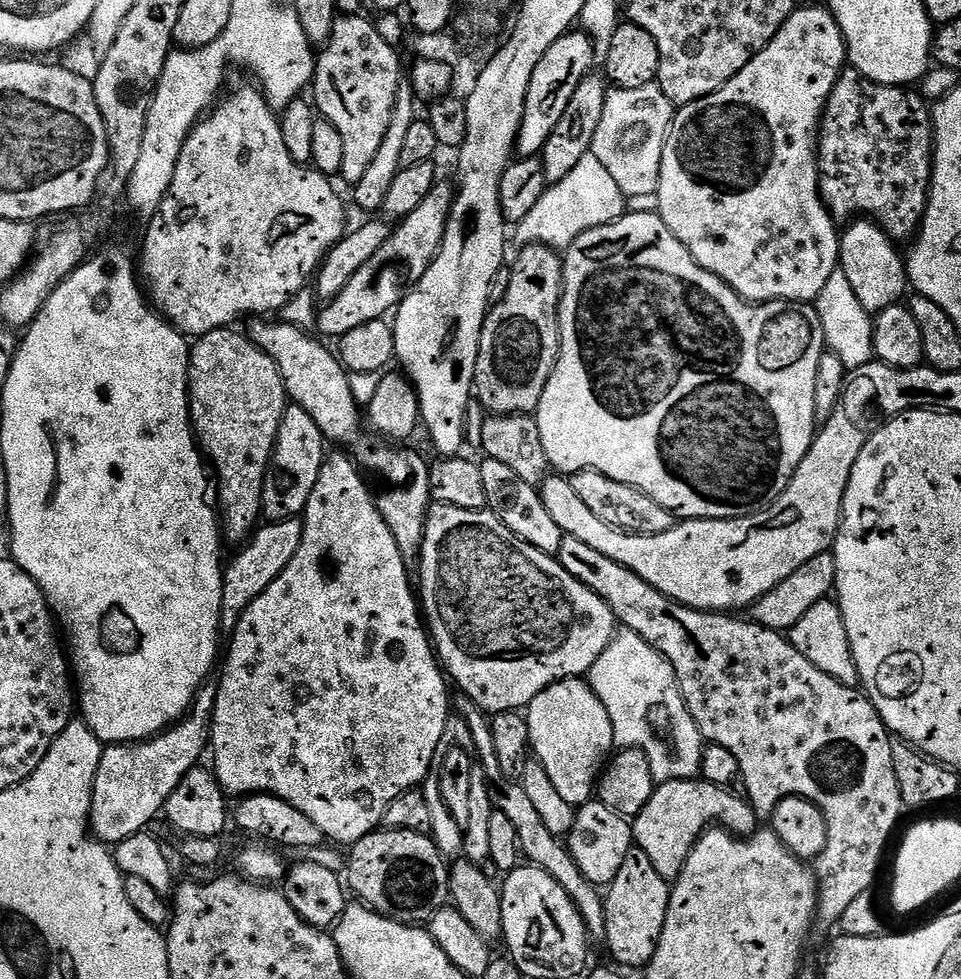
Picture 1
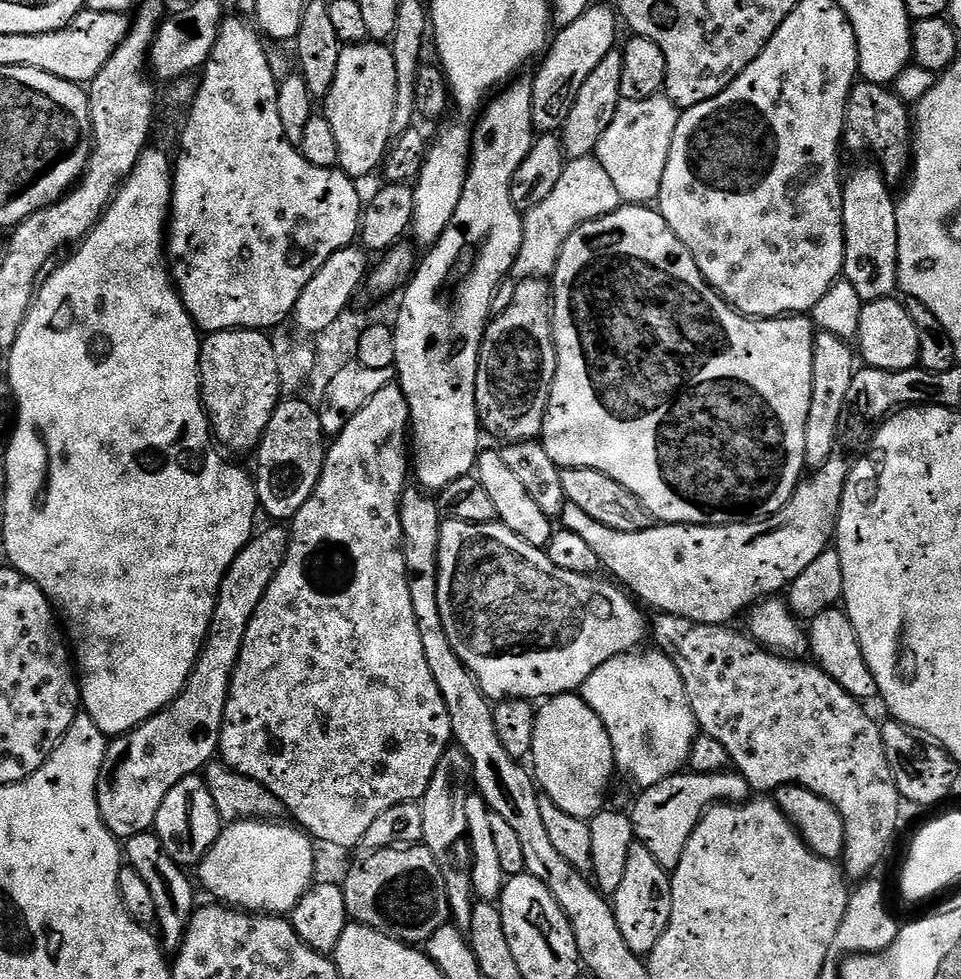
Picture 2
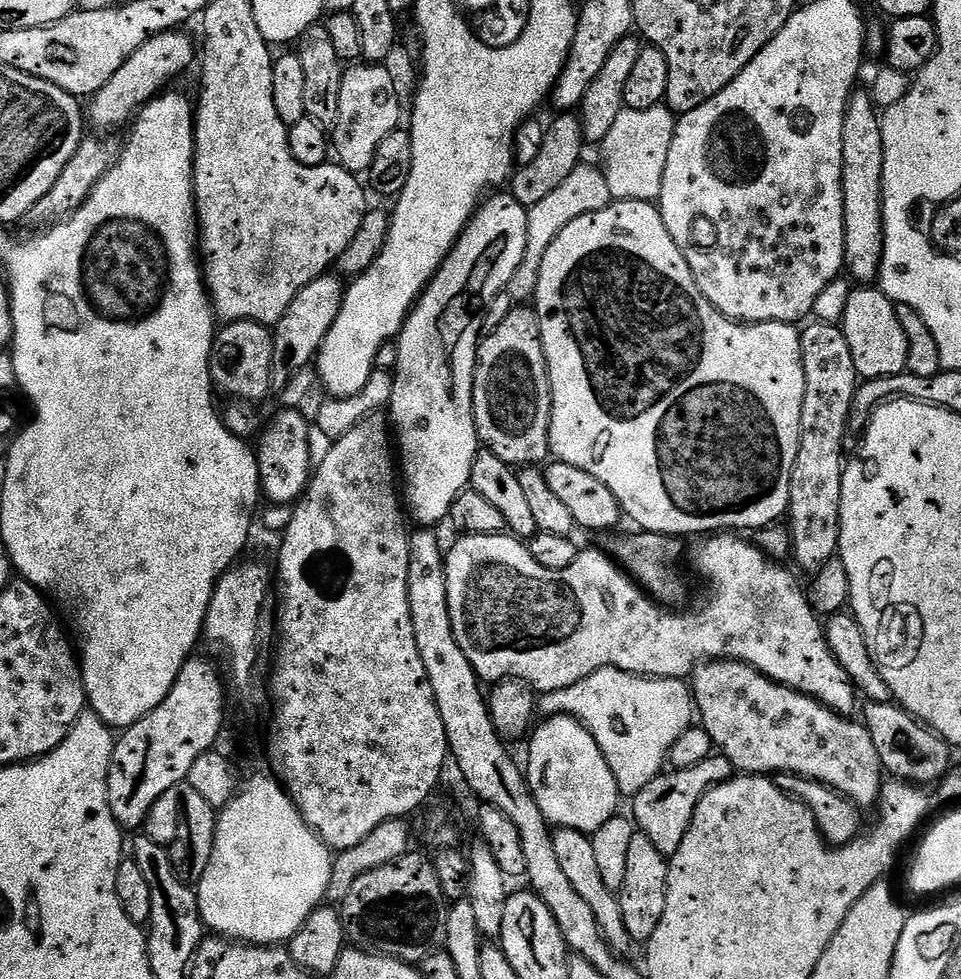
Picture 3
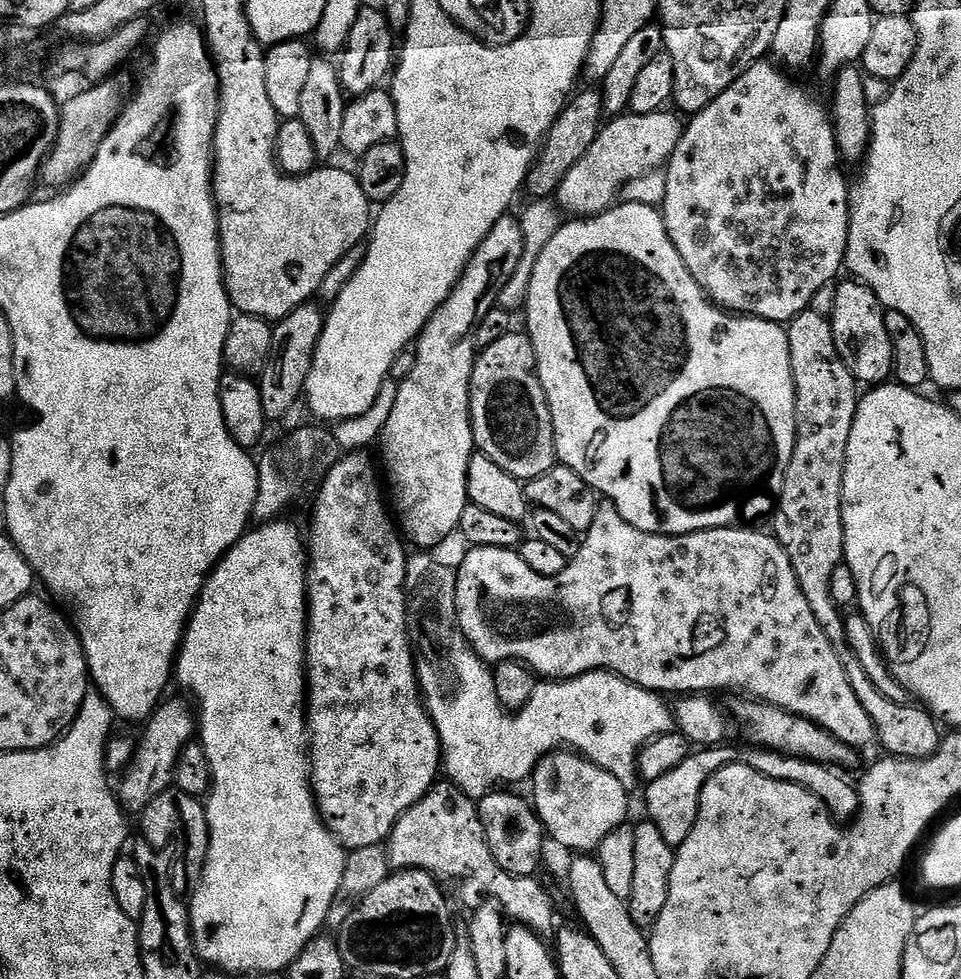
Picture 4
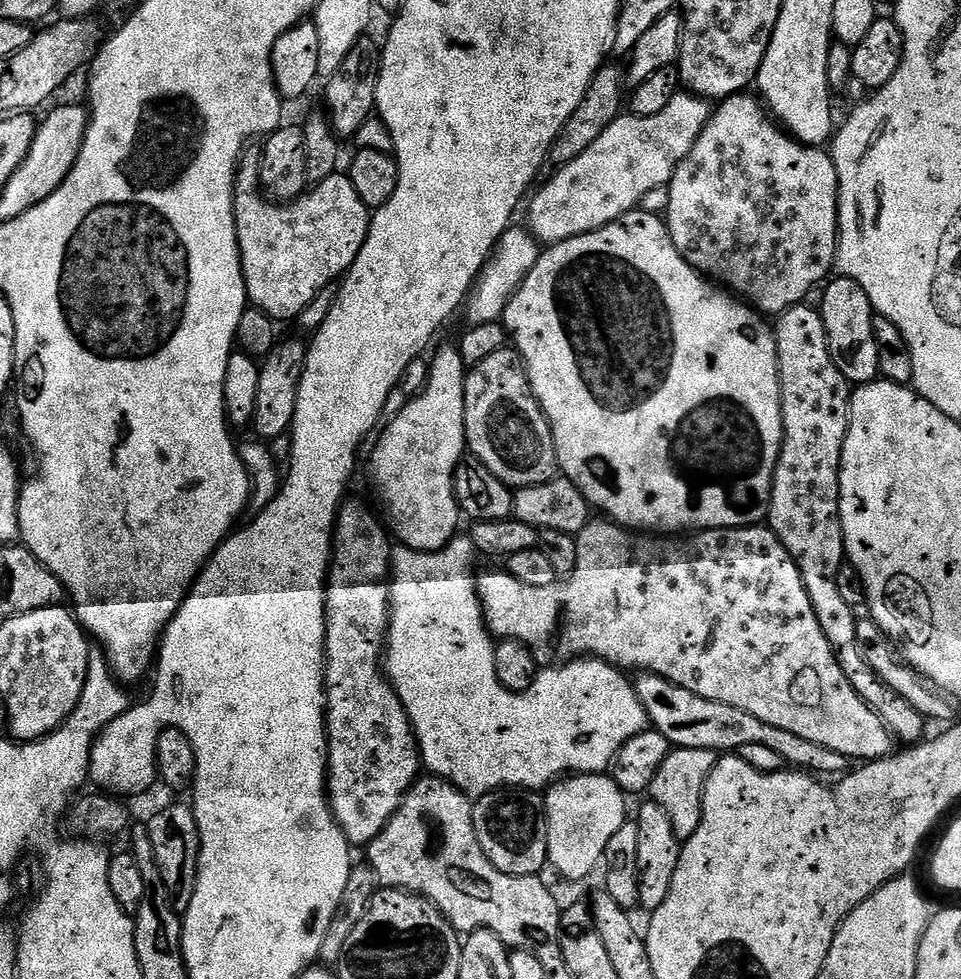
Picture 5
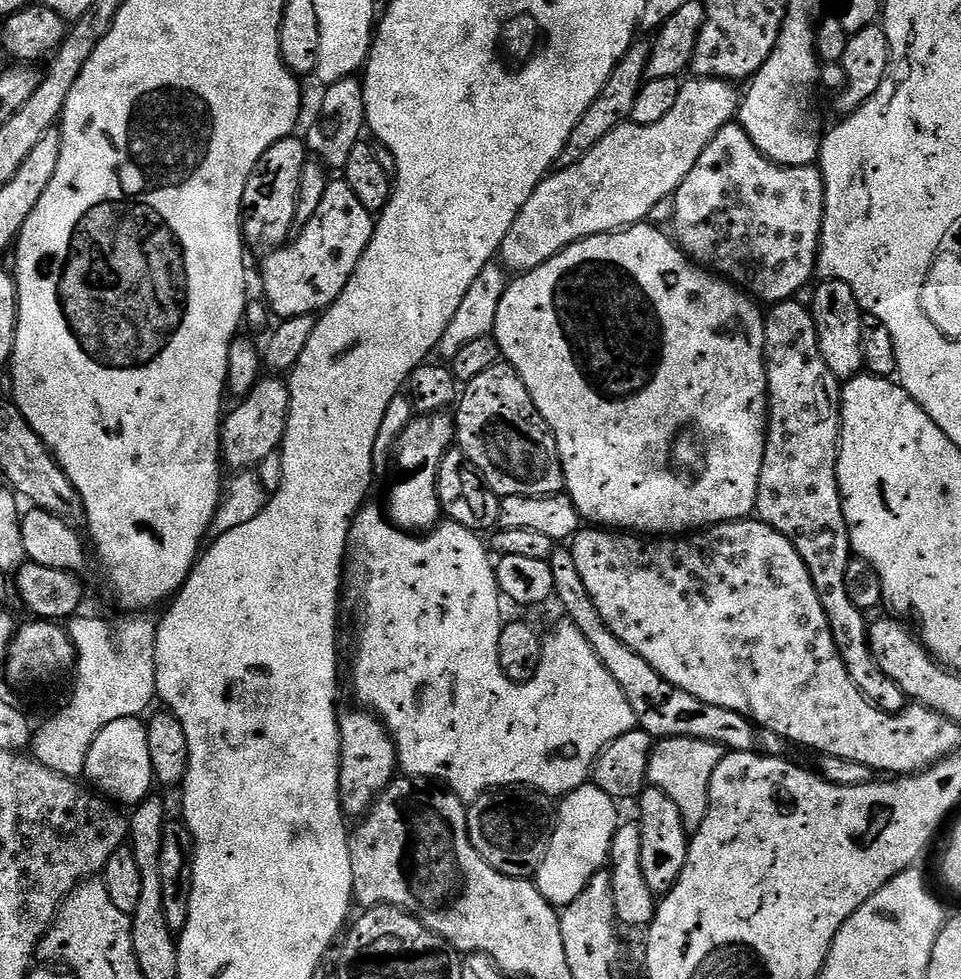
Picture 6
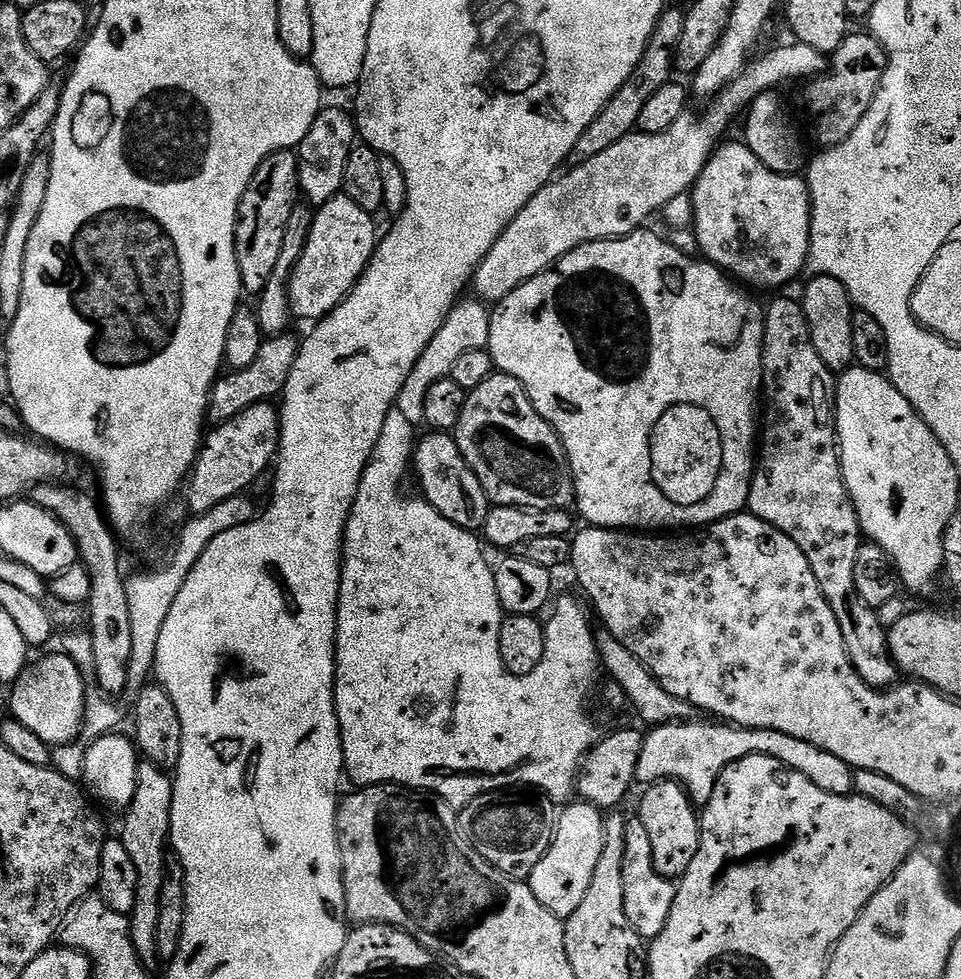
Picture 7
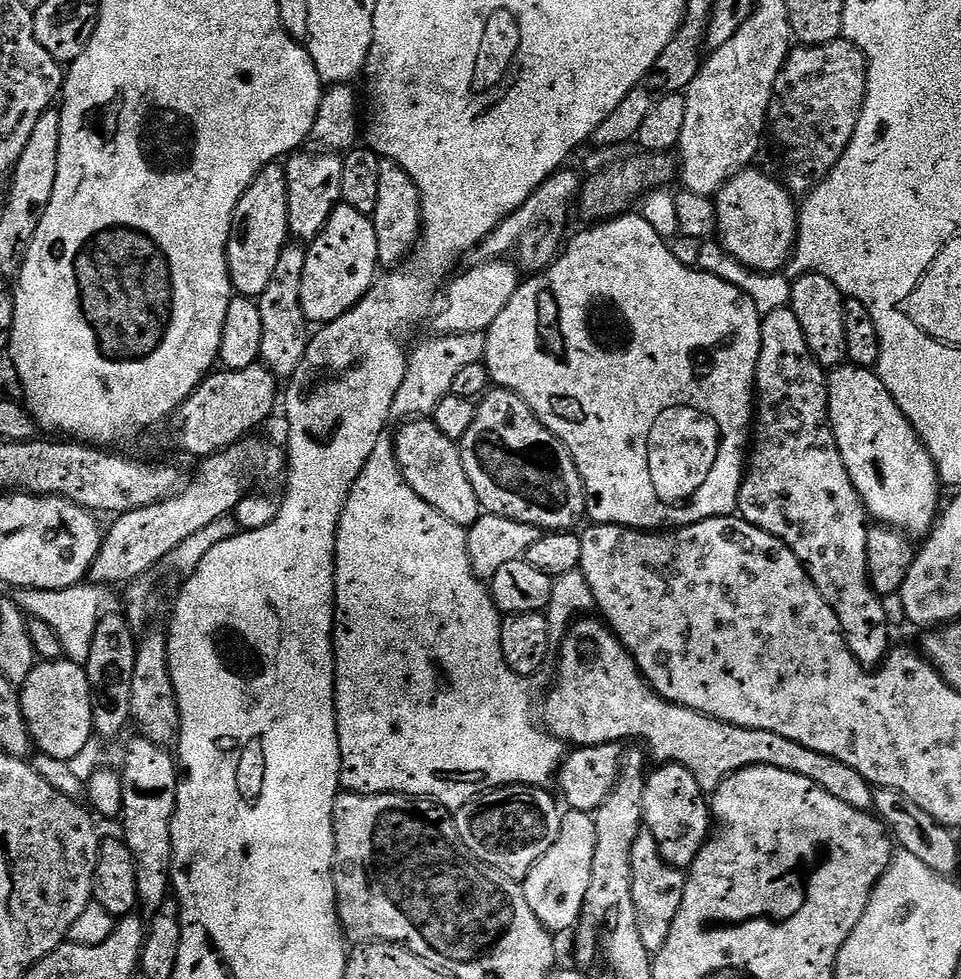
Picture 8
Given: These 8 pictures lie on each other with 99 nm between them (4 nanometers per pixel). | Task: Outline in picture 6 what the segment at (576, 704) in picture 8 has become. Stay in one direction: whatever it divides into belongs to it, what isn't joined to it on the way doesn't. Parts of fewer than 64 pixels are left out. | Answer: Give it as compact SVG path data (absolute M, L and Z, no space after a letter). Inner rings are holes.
M698 738L657 739L653 743L648 767L648 784L662 790L666 798L674 801L674 806L678 806L678 814L682 814L684 829L690 834L702 826L704 815L708 812L710 778L725 754L725 749L720 745Z

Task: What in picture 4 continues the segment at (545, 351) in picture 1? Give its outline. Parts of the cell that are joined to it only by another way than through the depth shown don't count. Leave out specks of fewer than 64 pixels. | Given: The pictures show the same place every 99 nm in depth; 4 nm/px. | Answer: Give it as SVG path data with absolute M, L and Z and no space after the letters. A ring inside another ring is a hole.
M523 331L506 333L494 346L486 346L472 367L470 386L472 439L479 455L490 458L515 480L527 482L556 467L556 439L552 415L540 375L536 373L536 351Z

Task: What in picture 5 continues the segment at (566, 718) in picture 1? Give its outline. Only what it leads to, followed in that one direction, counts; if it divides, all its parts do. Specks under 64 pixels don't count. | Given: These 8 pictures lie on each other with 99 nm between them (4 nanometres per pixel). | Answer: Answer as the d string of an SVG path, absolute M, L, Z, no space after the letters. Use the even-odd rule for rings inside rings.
M572 774L547 789L544 813L548 819L548 864L568 880L584 880L601 867L610 838L629 819L626 794L608 774Z

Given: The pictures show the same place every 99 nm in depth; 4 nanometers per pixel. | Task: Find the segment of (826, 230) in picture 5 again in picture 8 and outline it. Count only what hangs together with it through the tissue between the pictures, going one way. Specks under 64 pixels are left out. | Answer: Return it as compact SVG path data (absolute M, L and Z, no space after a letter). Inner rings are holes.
M756 166L741 170L717 192L716 236L721 247L742 266L756 272L779 273L787 265L800 225L793 193L779 179L759 172Z

